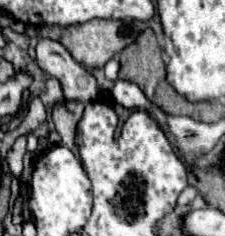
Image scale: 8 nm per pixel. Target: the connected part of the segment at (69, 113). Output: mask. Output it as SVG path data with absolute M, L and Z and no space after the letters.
M61 100L53 106L53 122L55 122L55 130L61 134L63 142L67 148L71 148L77 154L77 146L75 146L75 128L77 122L83 114L83 104L79 100Z

